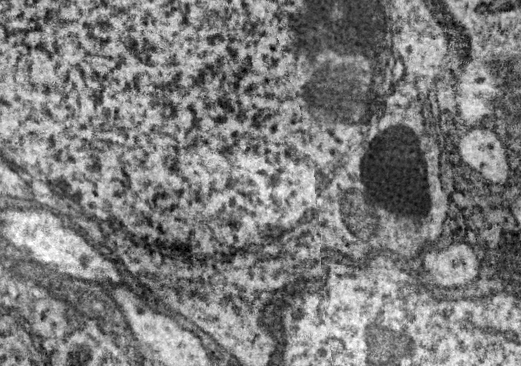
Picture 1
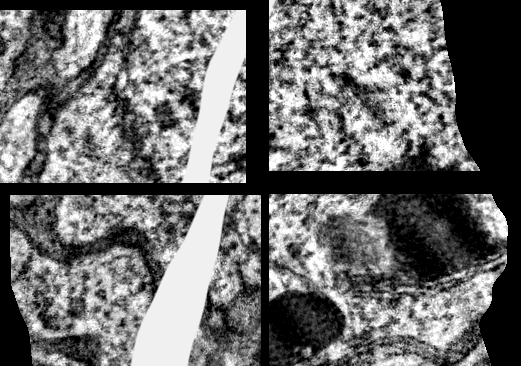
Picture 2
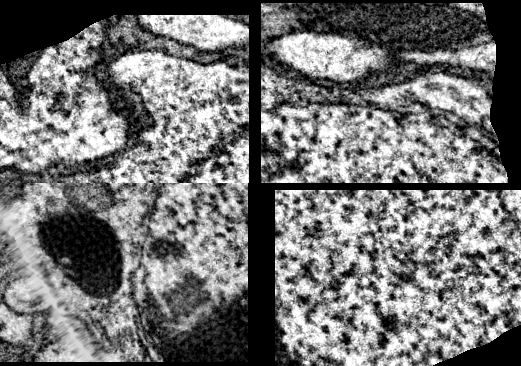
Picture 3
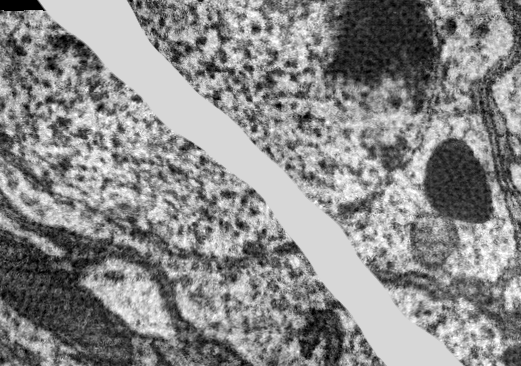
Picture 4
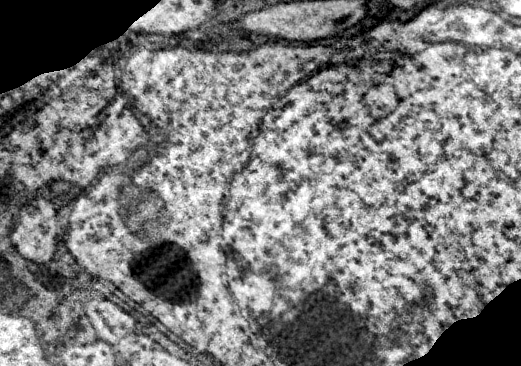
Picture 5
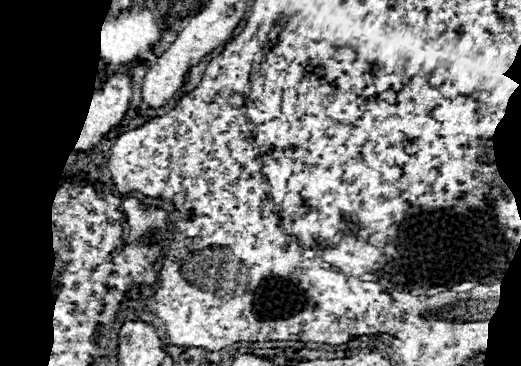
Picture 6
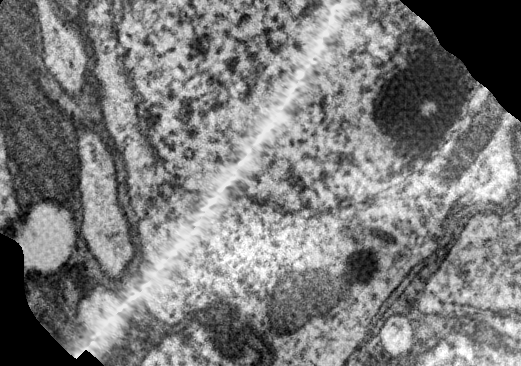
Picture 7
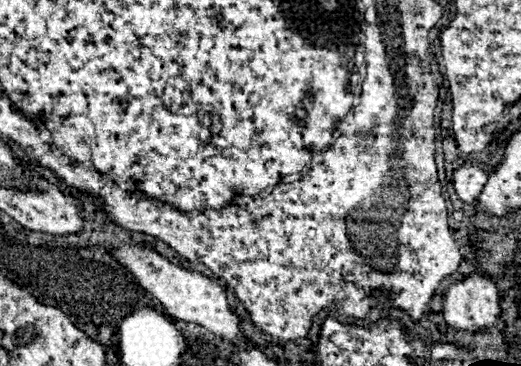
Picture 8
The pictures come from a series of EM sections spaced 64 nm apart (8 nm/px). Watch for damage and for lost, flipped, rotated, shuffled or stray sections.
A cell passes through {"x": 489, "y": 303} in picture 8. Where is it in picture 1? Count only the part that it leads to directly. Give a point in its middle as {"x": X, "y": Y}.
{"x": 457, "y": 266}

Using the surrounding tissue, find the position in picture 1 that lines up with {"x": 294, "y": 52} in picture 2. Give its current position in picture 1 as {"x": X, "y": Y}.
{"x": 163, "y": 124}

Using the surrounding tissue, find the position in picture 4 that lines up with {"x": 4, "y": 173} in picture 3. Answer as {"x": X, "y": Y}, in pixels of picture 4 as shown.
{"x": 492, "y": 299}

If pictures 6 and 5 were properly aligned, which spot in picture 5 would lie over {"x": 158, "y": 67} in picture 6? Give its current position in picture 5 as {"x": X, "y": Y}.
{"x": 227, "y": 19}

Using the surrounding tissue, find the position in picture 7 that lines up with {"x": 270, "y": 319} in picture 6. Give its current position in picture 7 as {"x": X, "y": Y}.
{"x": 372, "y": 282}

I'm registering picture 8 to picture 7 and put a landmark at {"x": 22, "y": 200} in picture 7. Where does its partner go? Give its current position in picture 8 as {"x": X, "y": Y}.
{"x": 107, "y": 335}

